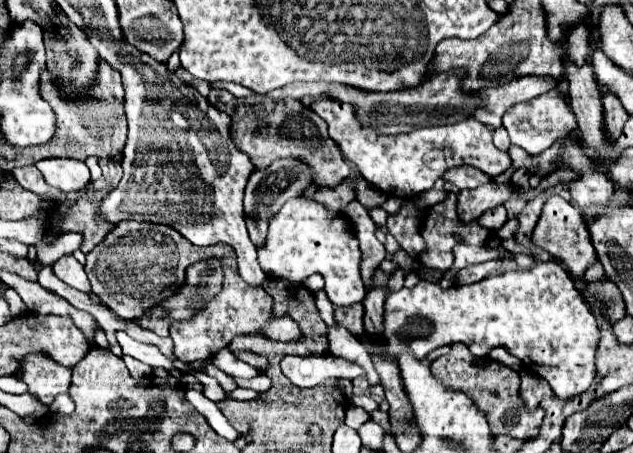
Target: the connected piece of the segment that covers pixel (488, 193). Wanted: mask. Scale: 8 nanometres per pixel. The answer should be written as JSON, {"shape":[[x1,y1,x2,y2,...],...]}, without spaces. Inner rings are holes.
{"shape":[[486,183,476,189,462,189,458,203,458,219,460,223,470,223,478,219,484,211,504,205,512,195,512,185,494,185]]}

